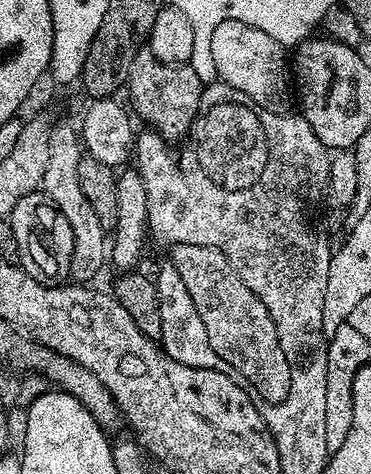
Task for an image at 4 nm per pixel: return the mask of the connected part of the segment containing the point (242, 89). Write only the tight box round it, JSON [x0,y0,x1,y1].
[210,19,294,115]

